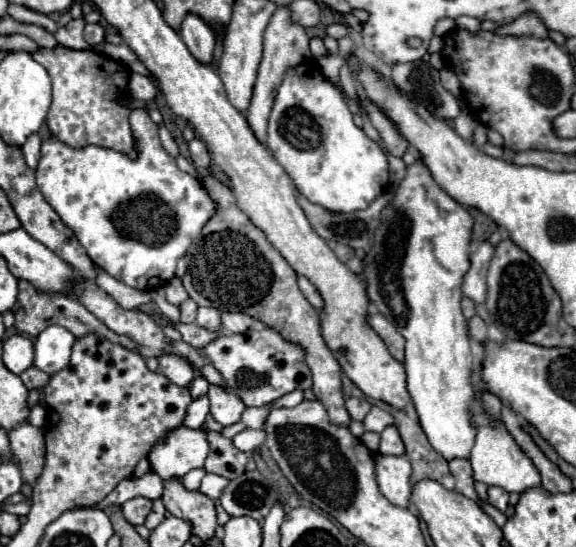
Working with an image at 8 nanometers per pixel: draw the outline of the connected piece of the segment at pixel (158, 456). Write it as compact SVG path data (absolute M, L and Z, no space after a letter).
M178 427L166 442L158 443L148 456L151 471L162 479L172 479L188 473L190 469L204 467L208 455L208 433Z

